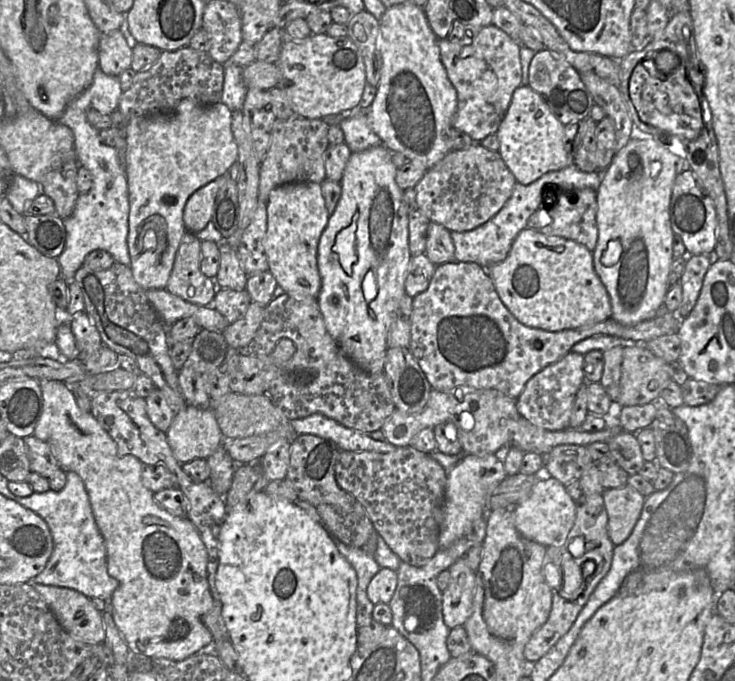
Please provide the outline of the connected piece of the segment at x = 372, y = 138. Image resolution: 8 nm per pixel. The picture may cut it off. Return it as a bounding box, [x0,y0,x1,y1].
[339,105,383,153]

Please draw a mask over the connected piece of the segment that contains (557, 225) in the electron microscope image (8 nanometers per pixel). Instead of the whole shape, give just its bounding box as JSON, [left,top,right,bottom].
[527,188,598,252]

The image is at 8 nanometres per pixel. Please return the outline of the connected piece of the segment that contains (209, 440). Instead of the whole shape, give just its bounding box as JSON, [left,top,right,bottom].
[166,404,224,464]

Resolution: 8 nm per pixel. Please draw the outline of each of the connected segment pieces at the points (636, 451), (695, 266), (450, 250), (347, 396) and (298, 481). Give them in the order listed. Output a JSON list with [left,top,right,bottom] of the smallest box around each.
[[606,431,645,475],[676,255,717,319],[425,221,455,266],[246,292,395,433],[285,434,377,548]]

